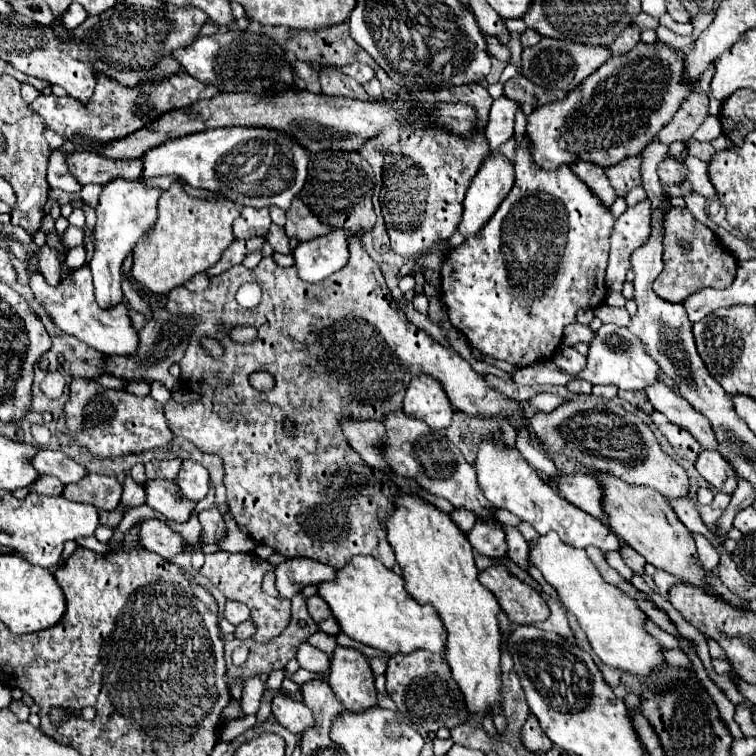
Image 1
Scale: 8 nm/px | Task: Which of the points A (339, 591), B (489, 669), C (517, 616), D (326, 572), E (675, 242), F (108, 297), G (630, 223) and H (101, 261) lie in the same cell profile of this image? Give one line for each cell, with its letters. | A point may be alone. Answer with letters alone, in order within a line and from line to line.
A
B
C
D
E
F H
G

